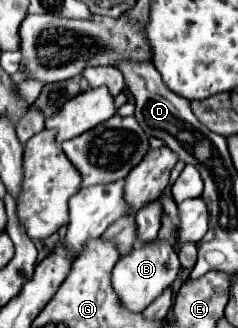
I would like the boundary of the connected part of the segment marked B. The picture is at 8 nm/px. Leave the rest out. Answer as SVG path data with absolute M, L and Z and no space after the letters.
M157 240L151 244L135 246L131 254L123 256L113 268L111 284L113 284L113 290L121 306L127 308L127 312L143 312L155 298L159 298L159 294L163 294L165 288L173 284L179 268L181 264L179 264L179 258L173 246L169 246L169 242L165 240Z

